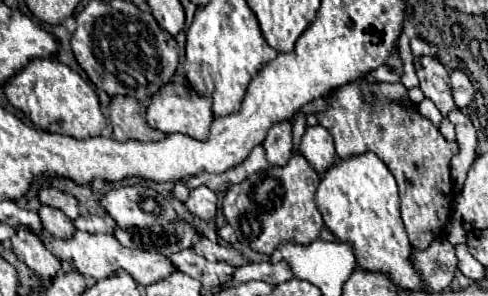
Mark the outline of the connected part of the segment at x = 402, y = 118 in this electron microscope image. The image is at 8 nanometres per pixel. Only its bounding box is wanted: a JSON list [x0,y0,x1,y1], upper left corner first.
[319,80,459,248]

